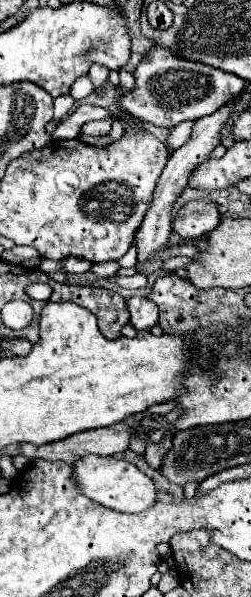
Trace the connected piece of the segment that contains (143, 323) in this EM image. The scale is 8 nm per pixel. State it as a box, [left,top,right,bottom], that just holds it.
[126,297,158,331]

